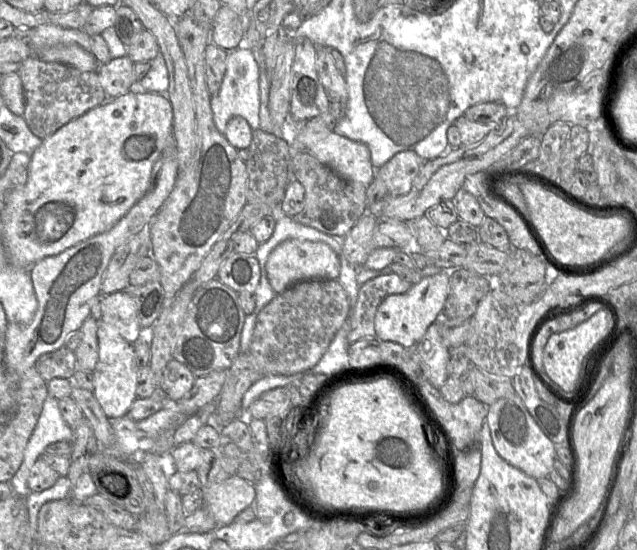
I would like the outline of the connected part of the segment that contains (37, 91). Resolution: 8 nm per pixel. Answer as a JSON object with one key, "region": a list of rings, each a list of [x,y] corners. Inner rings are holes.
{"region":[[[31,55],[23,62],[18,75],[25,100],[22,116],[32,133],[42,140],[108,99],[95,71],[82,71],[62,63],[45,62]]]}

